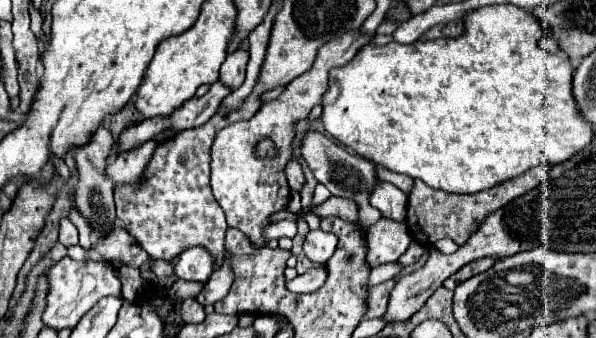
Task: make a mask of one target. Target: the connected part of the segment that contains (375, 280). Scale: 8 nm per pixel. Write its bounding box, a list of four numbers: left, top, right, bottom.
[369,261,403,287]

